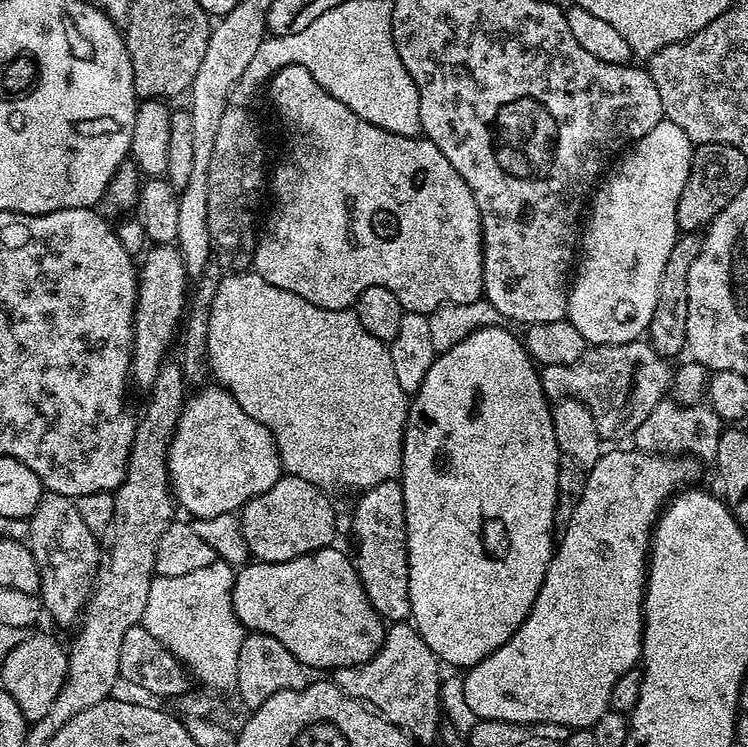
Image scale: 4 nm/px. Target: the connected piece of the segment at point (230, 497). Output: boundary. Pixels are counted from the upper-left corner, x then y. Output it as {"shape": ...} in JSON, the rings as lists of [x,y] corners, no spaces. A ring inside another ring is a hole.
{"shape":[[[201,386],[192,393],[184,401],[184,413],[178,418],[172,443],[168,445],[168,483],[172,485],[175,503],[179,507],[181,504],[196,520],[209,520],[227,512],[239,513],[246,502],[270,490],[280,480],[280,455],[272,432],[262,422],[254,422],[224,388]]]}

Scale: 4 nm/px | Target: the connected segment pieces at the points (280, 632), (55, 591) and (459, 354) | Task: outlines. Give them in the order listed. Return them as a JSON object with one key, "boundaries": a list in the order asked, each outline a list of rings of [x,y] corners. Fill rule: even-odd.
{"boundaries":[[[[336,546],[320,548],[310,556],[299,556],[290,562],[265,564],[249,562],[236,572],[236,581],[232,587],[234,610],[241,624],[248,632],[270,634],[278,638],[294,658],[304,663],[305,668],[353,668],[365,664],[382,646],[386,631],[385,621],[374,610],[366,590],[362,586],[356,565],[336,549]]],[[[45,491],[40,497],[34,514],[29,519],[28,549],[40,571],[40,591],[38,597],[43,611],[60,624],[75,625],[84,615],[92,589],[96,587],[96,577],[102,567],[101,541],[82,522],[75,499],[57,492]]],[[[504,326],[495,328],[479,328],[471,332],[466,338],[462,338],[462,342],[458,342],[454,346],[450,346],[450,350],[439,353],[436,360],[430,366],[430,370],[426,370],[426,378],[422,378],[422,386],[411,397],[408,406],[408,417],[406,418],[406,426],[404,427],[404,445],[402,446],[402,470],[399,474],[399,482],[404,491],[404,509],[406,510],[406,530],[408,531],[408,565],[410,566],[410,606],[412,614],[411,623],[416,629],[416,633],[426,642],[426,646],[430,646],[430,650],[441,661],[452,662],[462,670],[471,670],[475,664],[487,660],[490,654],[494,654],[506,641],[517,632],[522,626],[522,622],[530,614],[530,610],[536,604],[538,598],[538,590],[542,590],[542,582],[546,578],[546,570],[552,562],[552,554],[554,551],[554,514],[556,513],[556,495],[558,494],[558,466],[556,465],[561,458],[561,450],[556,444],[554,438],[554,422],[552,421],[552,410],[548,395],[544,393],[544,381],[541,373],[538,371],[538,365],[532,356],[524,348],[524,341],[519,335],[516,336],[512,332],[507,332]]]]}

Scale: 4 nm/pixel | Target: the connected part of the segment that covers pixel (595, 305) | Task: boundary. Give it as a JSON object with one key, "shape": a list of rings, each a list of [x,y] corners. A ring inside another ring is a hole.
{"shape":[[[665,118],[658,122],[658,126],[654,126],[654,130],[650,130],[650,134],[646,134],[641,140],[637,140],[635,144],[631,145],[611,165],[607,175],[599,181],[598,187],[591,197],[590,211],[587,213],[586,223],[583,225],[582,235],[578,241],[580,253],[578,263],[574,268],[574,275],[570,280],[568,315],[566,317],[582,333],[582,338],[588,340],[589,345],[621,344],[622,342],[639,340],[647,333],[648,327],[650,326],[650,318],[654,318],[654,306],[658,306],[658,281],[662,279],[662,269],[666,266],[666,257],[670,255],[670,249],[674,246],[678,235],[678,229],[676,227],[676,203],[678,202],[678,198],[682,198],[682,186],[686,186],[686,178],[692,169],[693,151],[694,145],[692,139],[688,137],[686,130],[682,130],[682,126],[678,126]]]}

